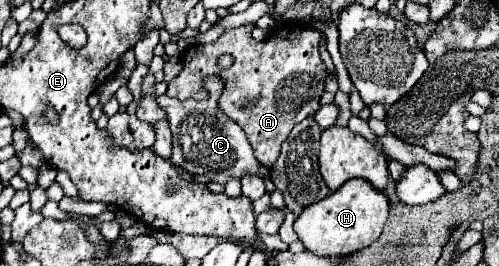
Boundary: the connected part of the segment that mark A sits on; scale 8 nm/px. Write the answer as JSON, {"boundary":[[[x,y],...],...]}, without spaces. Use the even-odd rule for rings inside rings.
{"boundary":[[[296,21],[284,23],[278,33],[264,41],[252,37],[252,25],[230,29],[216,43],[192,45],[182,55],[184,67],[180,75],[168,83],[166,95],[176,99],[208,99],[208,93],[200,87],[200,79],[206,75],[224,77],[226,87],[224,101],[218,101],[220,111],[244,129],[256,159],[266,167],[272,167],[280,155],[282,141],[290,135],[292,127],[320,109],[326,75],[326,65],[318,51],[320,39],[322,35],[318,31]],[[226,53],[234,57],[234,63],[228,69],[220,69],[218,59]]]}

